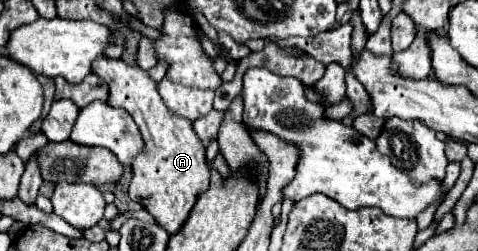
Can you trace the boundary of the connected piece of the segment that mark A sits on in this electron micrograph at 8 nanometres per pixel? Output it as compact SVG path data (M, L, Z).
M126 26L124 28L126 50L122 54L124 62L104 56L100 58L100 62L96 62L96 66L92 66L92 72L98 74L110 86L108 104L128 110L128 114L138 124L142 138L146 142L146 150L132 162L134 176L128 190L130 198L134 202L140 202L156 218L156 222L164 230L168 230L168 234L174 234L188 218L196 202L196 196L202 190L206 190L210 170L206 166L204 146L198 140L196 132L192 130L192 122L188 122L186 118L176 118L172 112L168 112L164 100L160 98L158 84L142 68L136 68L140 38L142 34L138 30L130 30Z

